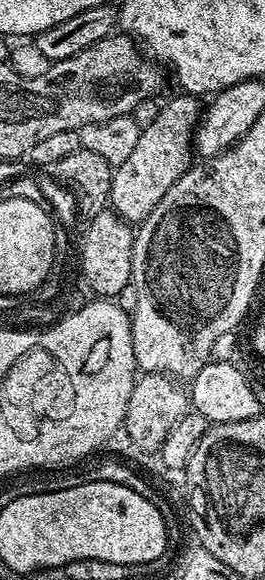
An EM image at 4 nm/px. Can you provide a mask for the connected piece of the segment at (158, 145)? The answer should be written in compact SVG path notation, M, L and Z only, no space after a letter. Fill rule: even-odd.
M178 93L175 99L170 99L154 112L151 123L145 124L140 133L140 141L120 166L114 168L114 180L110 190L109 206L114 214L119 215L131 225L143 223L156 209L160 197L184 177L184 173L192 165L196 155L194 136L198 124L202 122L204 107L195 96Z

